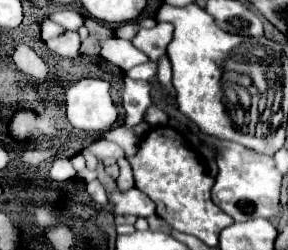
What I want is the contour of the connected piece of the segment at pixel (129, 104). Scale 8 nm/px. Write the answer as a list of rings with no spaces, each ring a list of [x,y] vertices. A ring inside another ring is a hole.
[[[123,75],[125,93],[123,93],[123,111],[125,111],[125,127],[137,125],[143,119],[145,109],[151,105],[149,97],[149,83],[135,81]]]

